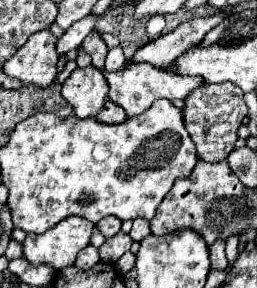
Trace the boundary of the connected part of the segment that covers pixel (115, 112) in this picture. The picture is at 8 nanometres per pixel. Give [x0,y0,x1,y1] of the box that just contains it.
[95,100,127,124]

